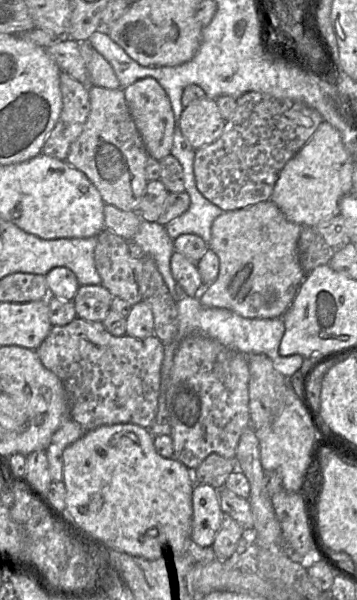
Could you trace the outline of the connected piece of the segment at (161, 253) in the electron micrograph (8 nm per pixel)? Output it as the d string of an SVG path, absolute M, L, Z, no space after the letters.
M144 221L142 224L143 226L141 227L140 231L136 233L134 243L142 248L144 255L148 255L154 259L157 269L162 275L163 280L170 291L170 294L172 295L173 299L178 302L179 299L175 292L175 287L178 286L178 283L172 276L170 269L170 260L173 252L175 251L173 239L168 235L165 226L159 224L158 222Z

